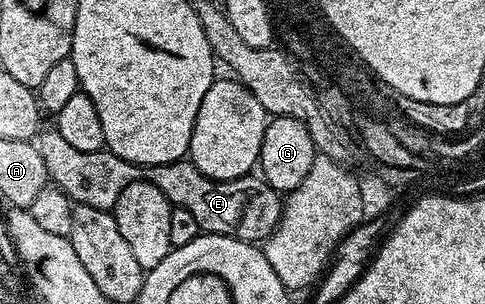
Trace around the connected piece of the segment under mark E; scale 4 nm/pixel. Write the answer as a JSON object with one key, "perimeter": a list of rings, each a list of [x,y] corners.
{"perimeter":[[[54,130],[44,131],[38,137],[37,147],[47,167],[52,185],[64,192],[75,204],[93,206],[111,212],[121,190],[138,180],[148,180],[177,208],[189,210],[197,218],[200,229],[213,236],[232,236],[248,242],[263,242],[274,232],[283,217],[283,200],[280,193],[268,186],[259,174],[248,174],[236,180],[211,180],[190,159],[173,164],[149,164],[140,167],[109,151],[86,152],[69,146],[65,138]]]}

